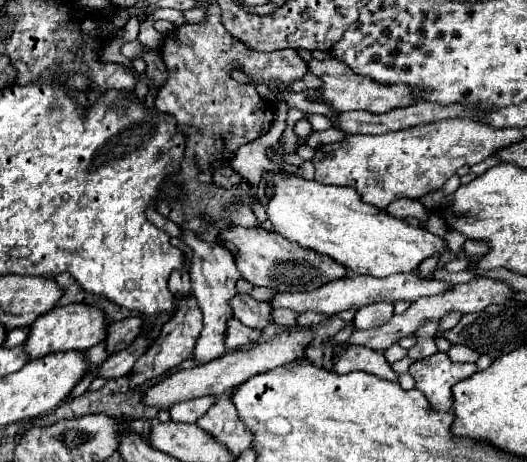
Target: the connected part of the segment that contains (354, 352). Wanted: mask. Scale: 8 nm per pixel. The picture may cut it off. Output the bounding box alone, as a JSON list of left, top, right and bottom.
[332,344,396,382]

